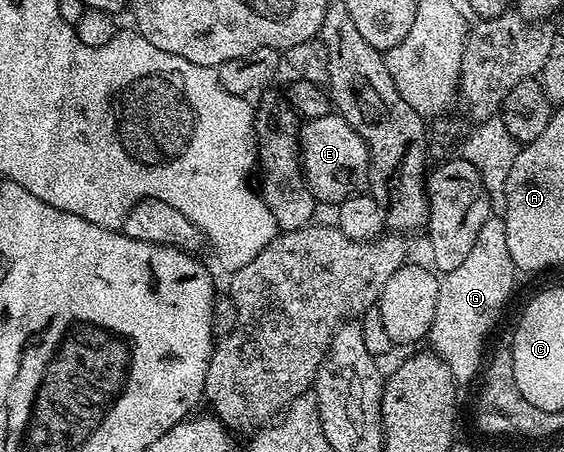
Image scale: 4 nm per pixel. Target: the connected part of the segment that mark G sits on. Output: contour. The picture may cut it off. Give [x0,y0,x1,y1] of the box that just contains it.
[426,217,518,382]

